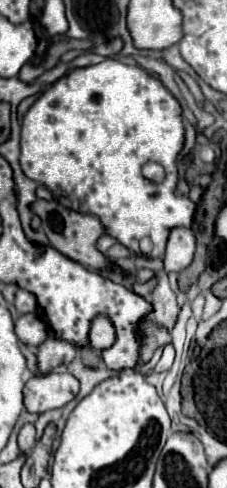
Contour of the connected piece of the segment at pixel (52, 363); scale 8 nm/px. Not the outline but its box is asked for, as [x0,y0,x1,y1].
[39,337,79,371]

